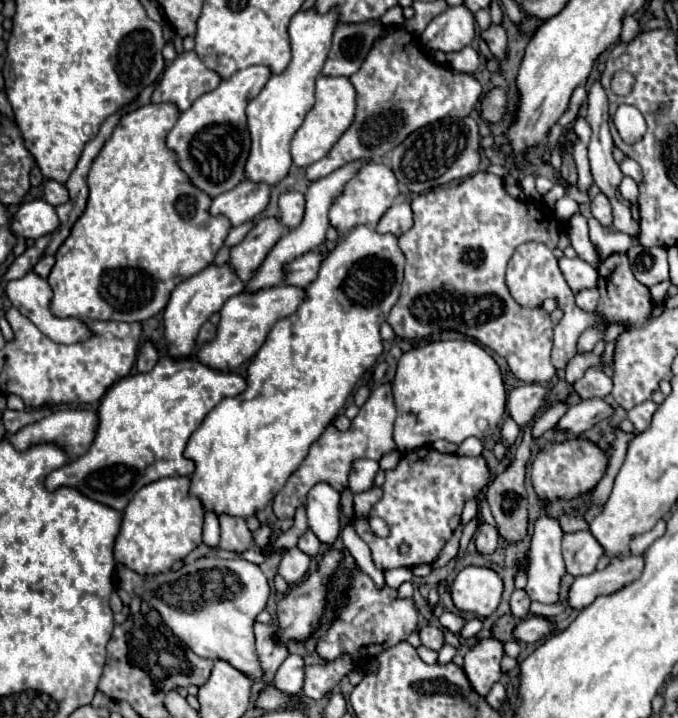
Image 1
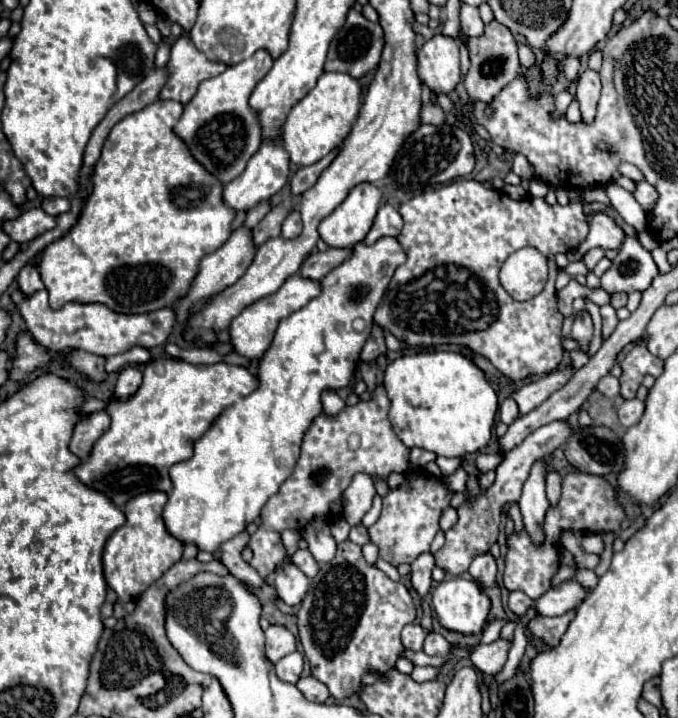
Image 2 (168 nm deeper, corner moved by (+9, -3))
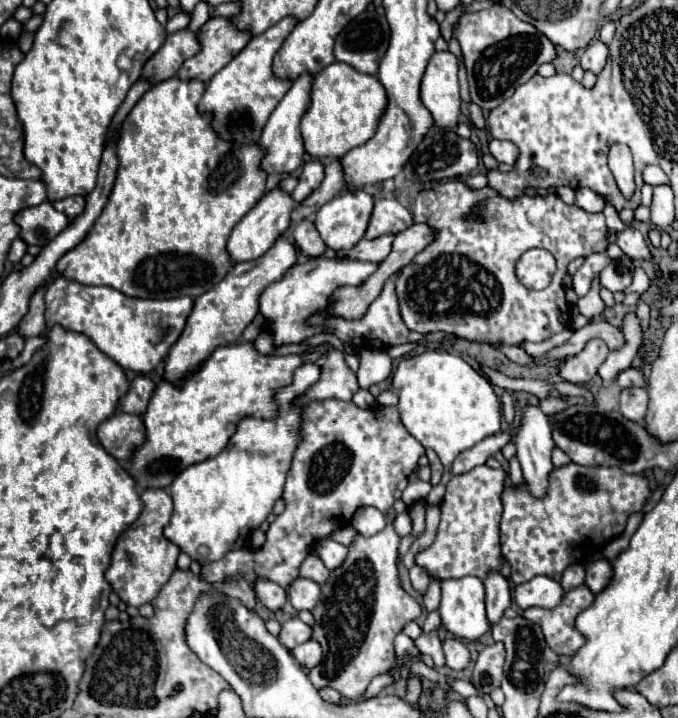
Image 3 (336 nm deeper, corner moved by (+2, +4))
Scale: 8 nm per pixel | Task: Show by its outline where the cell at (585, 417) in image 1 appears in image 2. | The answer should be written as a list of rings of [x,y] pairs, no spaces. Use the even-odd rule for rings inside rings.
[[[554,421],[554,423],[542,425],[538,431],[530,433],[518,447],[508,451],[504,461],[496,467],[496,481],[486,493],[478,491],[478,479],[474,475],[470,475],[468,487],[466,487],[468,489],[468,501],[458,509],[458,523],[450,531],[446,531],[444,547],[434,553],[436,565],[444,567],[448,575],[460,575],[460,573],[468,571],[472,559],[478,553],[488,551],[490,545],[496,541],[502,505],[514,503],[514,501],[520,499],[522,483],[526,481],[526,475],[530,475],[530,467],[538,459],[544,459],[546,455],[550,455],[554,449],[562,447],[566,443],[566,439],[570,439],[570,431],[572,431],[572,427],[570,427],[568,421]]]

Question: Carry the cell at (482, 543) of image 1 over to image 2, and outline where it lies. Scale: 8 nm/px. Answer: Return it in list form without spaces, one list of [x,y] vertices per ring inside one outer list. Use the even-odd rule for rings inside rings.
[[[482,553],[476,555],[468,573],[478,579],[478,583],[482,585],[482,589],[486,591],[494,581],[496,581],[496,559],[492,557],[492,553]]]

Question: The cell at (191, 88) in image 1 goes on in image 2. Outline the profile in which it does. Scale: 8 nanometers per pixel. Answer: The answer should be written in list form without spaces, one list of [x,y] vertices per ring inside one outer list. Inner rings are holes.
[[[180,37],[170,51],[166,65],[168,81],[160,91],[160,99],[172,99],[186,105],[198,91],[198,85],[206,79],[220,75],[226,65],[208,61],[188,37]]]

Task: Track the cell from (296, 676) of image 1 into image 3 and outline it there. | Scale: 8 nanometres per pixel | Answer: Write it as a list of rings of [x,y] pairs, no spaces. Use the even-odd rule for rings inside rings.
[[[309,640],[309,642],[299,644],[297,648],[293,648],[291,654],[293,654],[293,658],[295,658],[301,666],[313,668],[313,666],[317,666],[317,664],[321,662],[323,650],[321,650],[321,646],[317,644],[317,640]]]

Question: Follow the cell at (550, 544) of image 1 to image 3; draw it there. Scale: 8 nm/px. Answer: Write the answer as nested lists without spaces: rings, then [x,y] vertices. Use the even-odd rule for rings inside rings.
[[[525,404],[521,412],[521,424],[515,434],[517,458],[523,468],[525,482],[533,496],[541,498],[547,492],[547,476],[553,470],[551,450],[555,448],[551,438],[549,418],[535,404]]]

